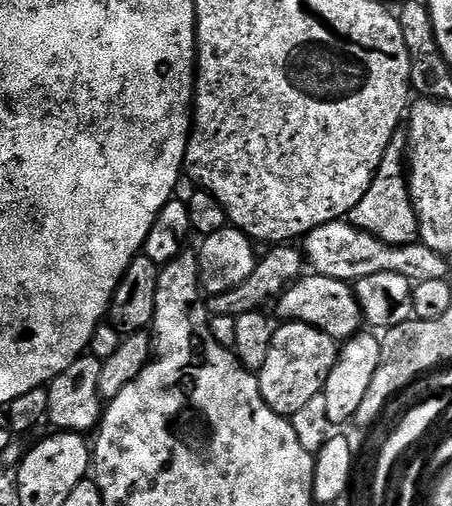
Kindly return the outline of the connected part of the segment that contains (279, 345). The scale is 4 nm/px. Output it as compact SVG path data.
M285 321L281 325L278 324L273 330L271 351L267 351L267 363L263 363L259 374L261 394L267 407L271 407L271 411L275 411L280 417L296 418L296 413L303 412L316 397L318 400L322 396L327 379L337 362L338 352L338 342L334 341L331 335L327 335L307 323Z

